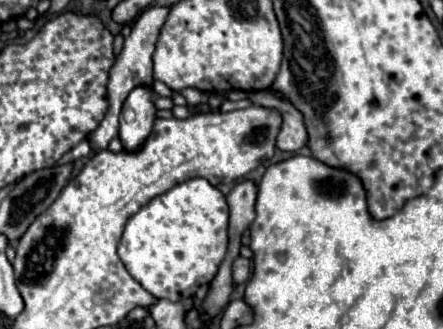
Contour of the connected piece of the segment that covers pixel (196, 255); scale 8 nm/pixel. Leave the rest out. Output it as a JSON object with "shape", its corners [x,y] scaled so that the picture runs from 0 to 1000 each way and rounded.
{"shape":[[[460,541],[397,559],[316,632],[284,681],[266,778],[293,839],[352,906],[415,912],[492,827],[515,748],[515,620],[506,590]]]}

